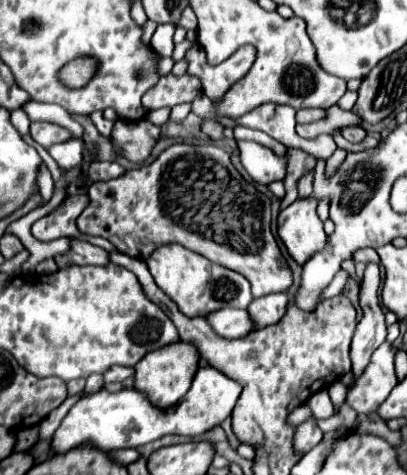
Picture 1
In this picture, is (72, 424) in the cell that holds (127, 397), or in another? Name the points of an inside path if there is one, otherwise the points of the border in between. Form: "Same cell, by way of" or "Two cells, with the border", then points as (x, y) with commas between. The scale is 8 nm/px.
Same cell, by way of (124, 413), (93, 429)

